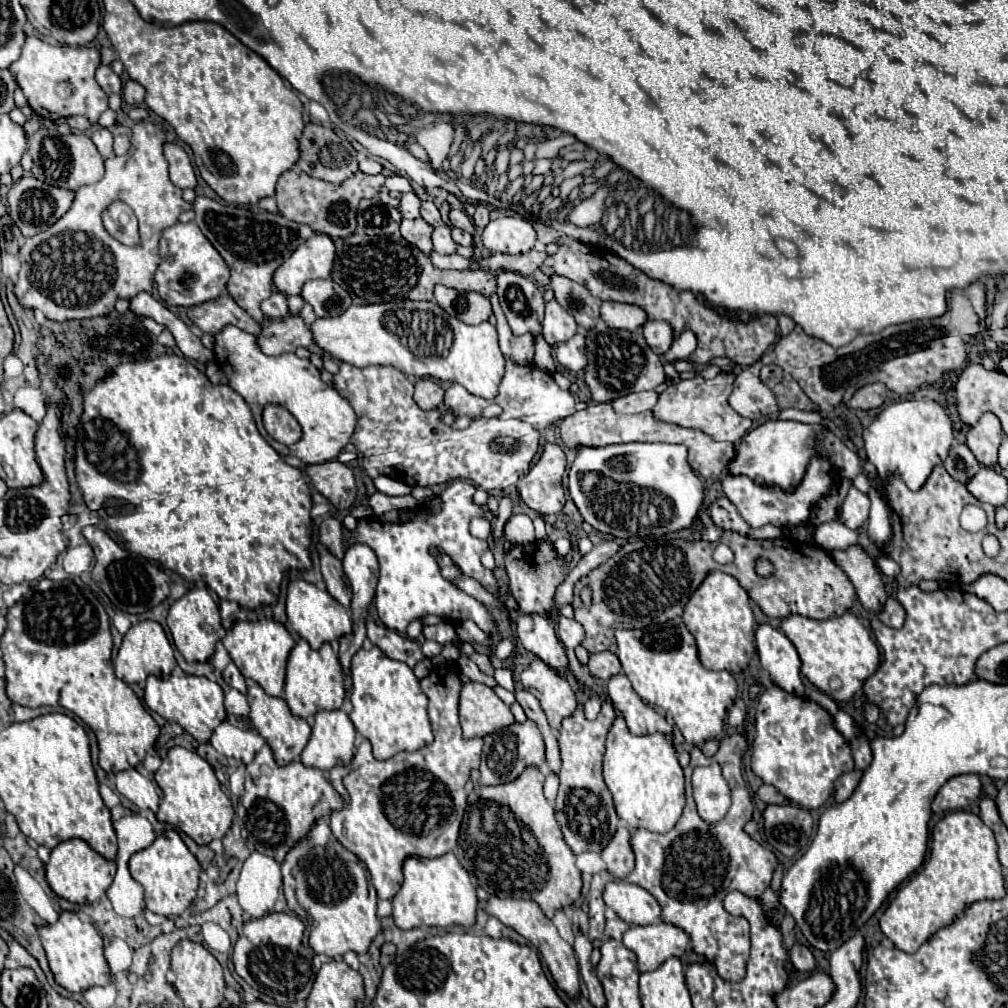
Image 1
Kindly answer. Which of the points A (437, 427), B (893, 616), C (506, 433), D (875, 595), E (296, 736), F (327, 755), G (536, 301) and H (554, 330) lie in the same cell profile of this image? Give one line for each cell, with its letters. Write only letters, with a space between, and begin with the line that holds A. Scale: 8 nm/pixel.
A C
B
D
E
F
G
H

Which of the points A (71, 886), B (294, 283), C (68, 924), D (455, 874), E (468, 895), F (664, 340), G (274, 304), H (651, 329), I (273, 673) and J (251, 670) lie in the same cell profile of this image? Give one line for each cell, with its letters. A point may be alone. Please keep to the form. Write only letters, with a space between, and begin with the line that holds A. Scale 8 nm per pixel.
A
B
C
D E
F H
G
I J

